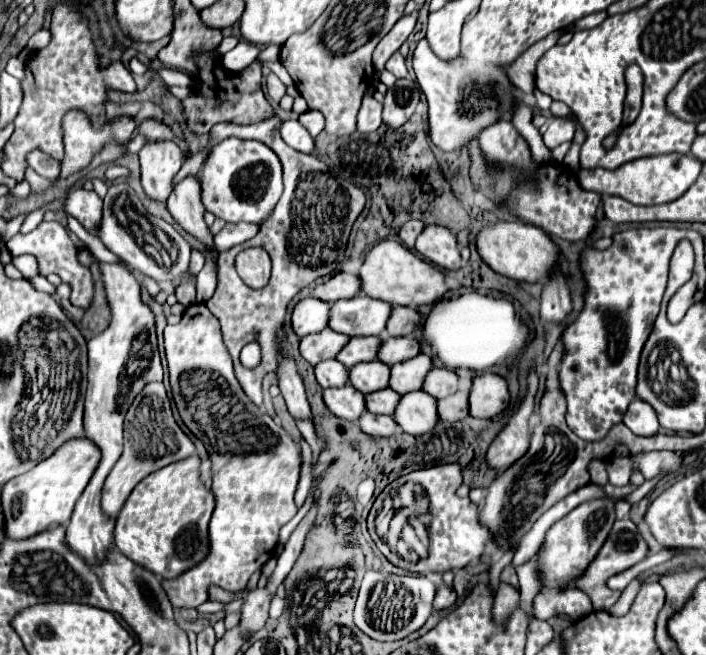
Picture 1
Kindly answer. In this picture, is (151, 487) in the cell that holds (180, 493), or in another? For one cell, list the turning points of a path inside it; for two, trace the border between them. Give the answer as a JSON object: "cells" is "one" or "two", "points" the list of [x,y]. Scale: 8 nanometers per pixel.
{"cells":"one","points":[[165,483]]}

